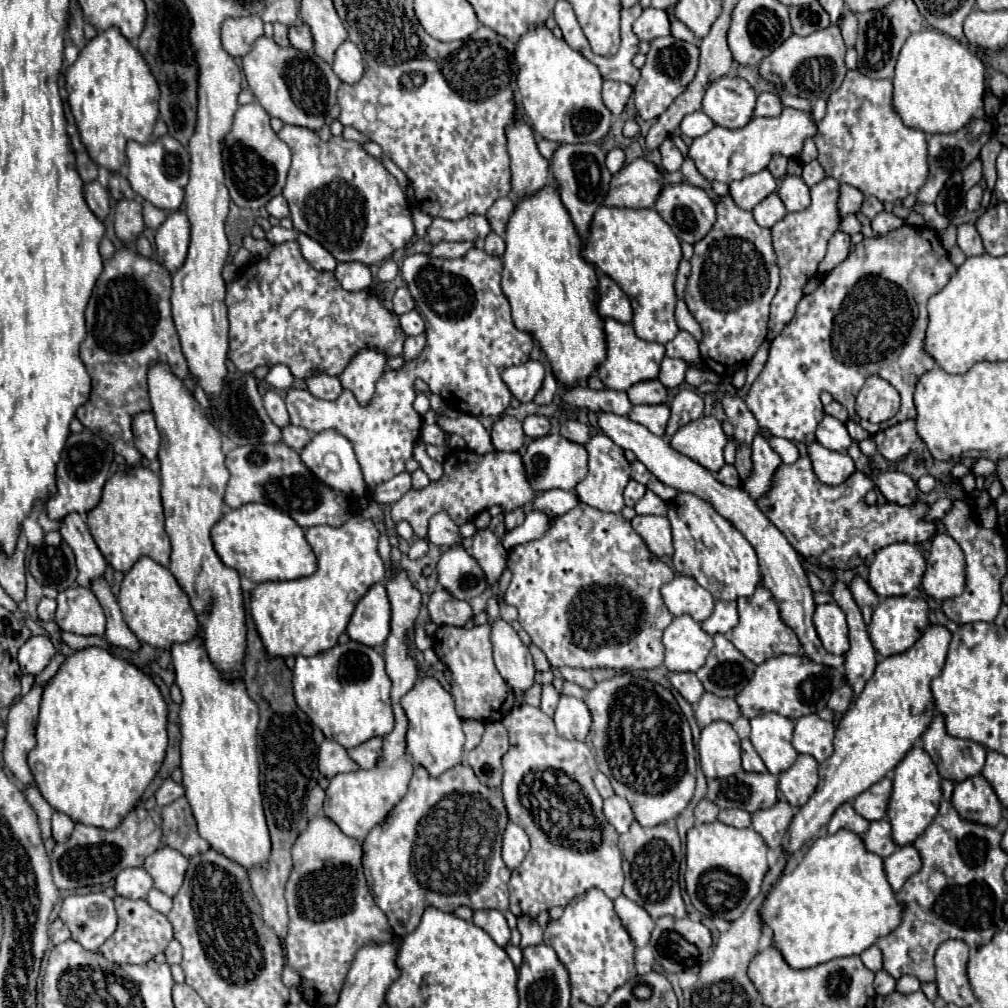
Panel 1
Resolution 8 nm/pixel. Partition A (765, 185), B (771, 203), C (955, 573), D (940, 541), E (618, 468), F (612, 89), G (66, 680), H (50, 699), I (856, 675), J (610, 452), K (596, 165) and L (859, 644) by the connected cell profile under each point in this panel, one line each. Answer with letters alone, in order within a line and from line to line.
A
B
C D
E J
F
G H
I L
K

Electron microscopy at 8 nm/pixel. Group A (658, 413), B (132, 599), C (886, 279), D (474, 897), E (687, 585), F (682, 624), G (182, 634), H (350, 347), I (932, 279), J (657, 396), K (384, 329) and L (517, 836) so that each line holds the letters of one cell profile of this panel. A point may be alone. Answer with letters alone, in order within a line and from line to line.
A
B G
C I
D
E
F
H K
J
L

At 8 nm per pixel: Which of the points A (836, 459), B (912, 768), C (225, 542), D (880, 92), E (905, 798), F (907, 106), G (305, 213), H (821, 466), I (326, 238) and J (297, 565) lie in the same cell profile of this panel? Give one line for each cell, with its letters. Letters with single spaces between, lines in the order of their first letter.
A H
B E
C J
D
F
G I

